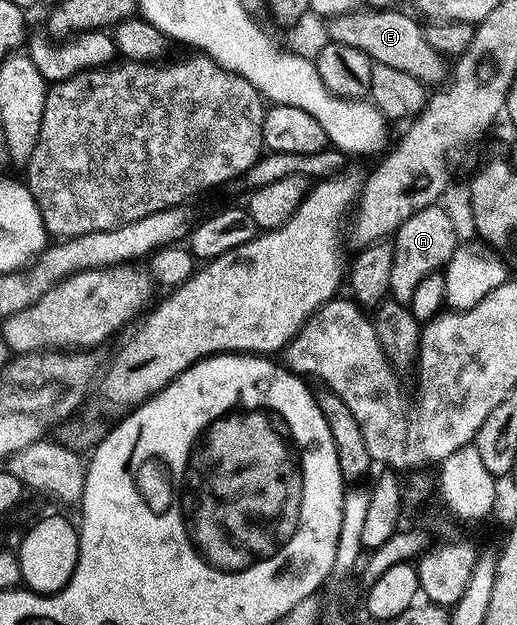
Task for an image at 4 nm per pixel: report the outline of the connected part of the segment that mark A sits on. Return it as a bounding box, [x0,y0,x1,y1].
[390,206,457,305]

